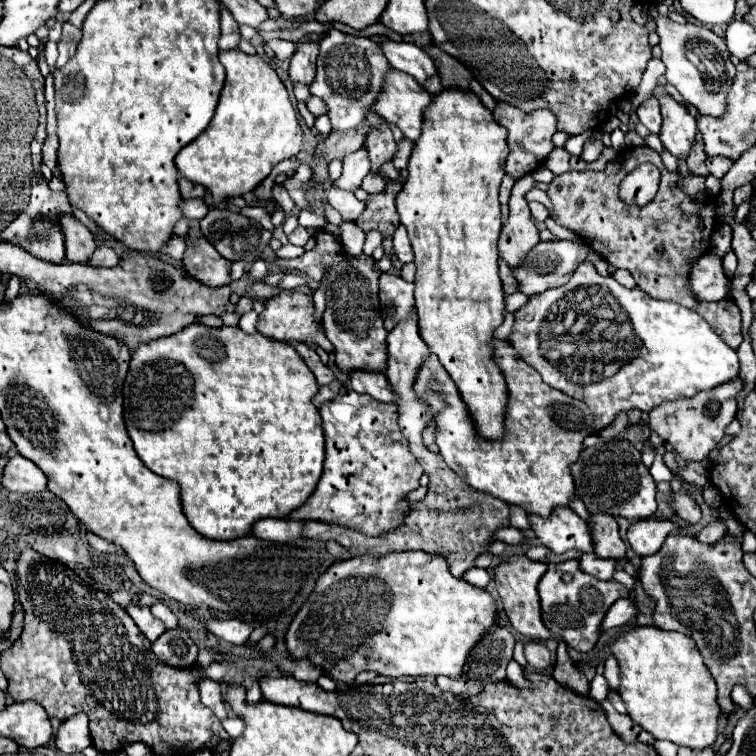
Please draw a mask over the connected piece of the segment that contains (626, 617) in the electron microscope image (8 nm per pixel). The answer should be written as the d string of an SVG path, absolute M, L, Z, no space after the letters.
M621 598L621 600L617 600L617 602L609 608L609 612L607 612L607 616L605 616L601 628L603 628L603 630L609 630L609 628L615 628L615 626L623 626L623 624L627 624L633 616L637 616L637 612L639 612L639 608L637 608L629 598Z

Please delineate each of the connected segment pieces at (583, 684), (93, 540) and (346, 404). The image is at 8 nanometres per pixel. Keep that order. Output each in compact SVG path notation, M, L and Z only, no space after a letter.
M560 641L556 650L555 672L553 672L553 678L567 686L569 690L585 696L589 694L589 682L587 678L575 668L573 660L569 658L568 646L563 641Z
M87 532L87 542L97 552L115 552L115 546L111 542L105 542L103 538L97 538L93 532Z
M341 388L339 396L321 406L323 418L323 432L325 432L325 464L323 476L311 494L311 498L297 508L291 518L293 520L323 520L335 522L341 526L357 528L367 536L379 536L391 528L397 528L403 522L403 516L409 510L409 502L405 494L419 486L419 478L423 474L421 464L409 452L407 440L401 434L399 420L397 420L397 406L373 400L371 396L361 396L353 390Z

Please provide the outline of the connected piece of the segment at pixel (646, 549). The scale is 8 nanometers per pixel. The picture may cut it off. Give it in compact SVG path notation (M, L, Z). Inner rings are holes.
M639 520L629 526L627 540L637 556L649 556L661 548L665 536L675 528L671 520Z

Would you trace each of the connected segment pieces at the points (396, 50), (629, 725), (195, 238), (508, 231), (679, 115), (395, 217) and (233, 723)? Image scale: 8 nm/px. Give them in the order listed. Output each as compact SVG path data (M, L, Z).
M387 40L381 44L385 58L389 60L391 68L405 72L409 76L413 76L421 86L437 74L433 60L429 58L429 54L421 48L417 48L415 44L409 42L393 42Z
M603 700L601 706L605 708L605 714L615 730L617 736L623 736L625 742L645 742L645 744L655 744L655 738L651 734L647 734L637 722L633 722L629 716L619 714L609 700Z
M191 220L191 230L185 236L185 240L185 270L207 286L227 286L231 282L231 260L221 258L219 252L201 236L199 220Z
M523 176L515 182L511 200L509 200L509 220L503 224L499 236L499 256L509 264L509 268L517 268L523 264L529 250L539 244L539 230L535 226L535 218L529 212L525 194L535 186L533 176Z
M659 98L659 102L663 114L663 128L659 138L665 150L669 150L677 160L687 160L697 134L695 118L683 104L675 102L673 98Z
M389 182L385 192L373 194L367 202L365 212L357 218L357 226L367 234L377 230L383 238L391 238L395 228L399 226L399 214L395 210L395 196L399 194L401 186L397 182Z
M233 716L233 718L225 718L223 720L223 728L229 732L229 738L237 738L243 730L245 730L245 722L239 720L239 716Z

